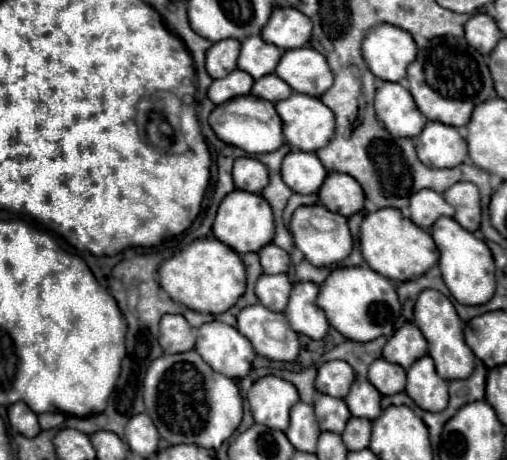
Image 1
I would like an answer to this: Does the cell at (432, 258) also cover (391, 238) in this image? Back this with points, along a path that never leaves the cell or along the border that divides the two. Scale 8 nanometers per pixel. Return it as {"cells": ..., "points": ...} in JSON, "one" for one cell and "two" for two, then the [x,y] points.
{"cells":"one","points":[[411,250]]}

